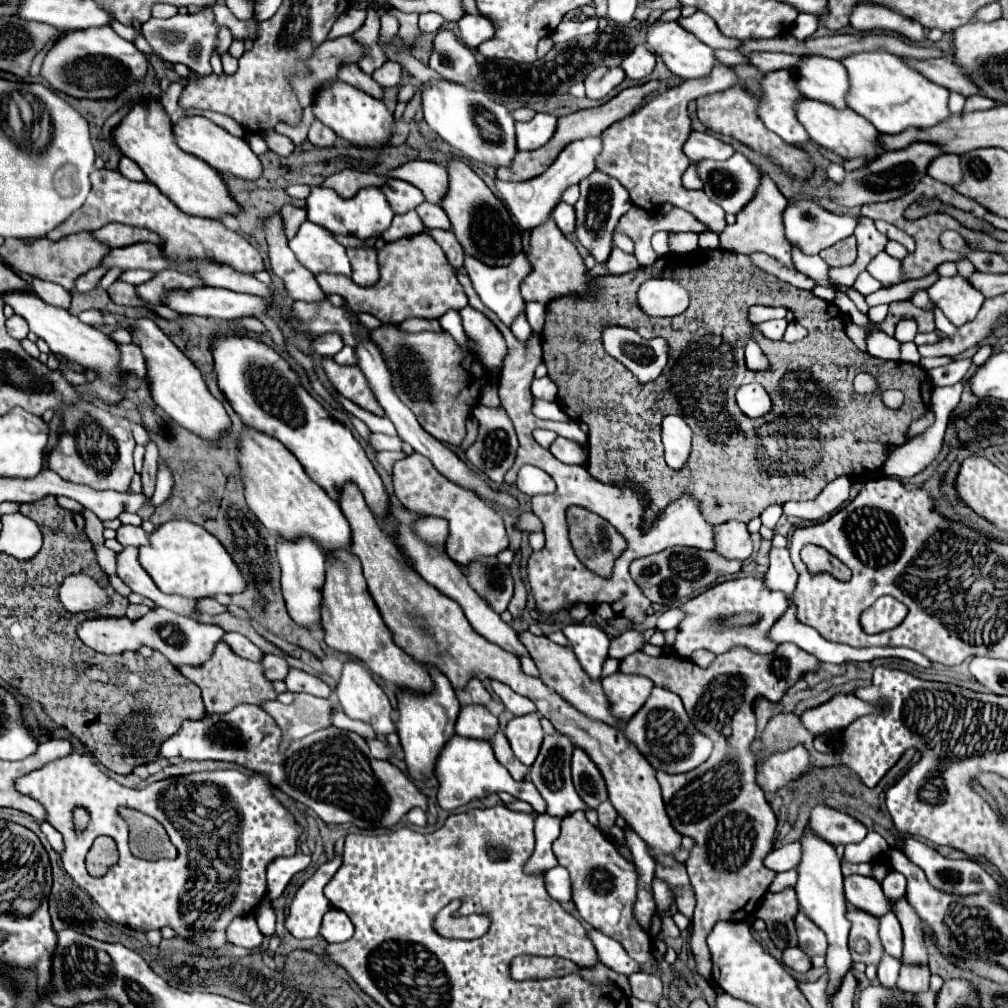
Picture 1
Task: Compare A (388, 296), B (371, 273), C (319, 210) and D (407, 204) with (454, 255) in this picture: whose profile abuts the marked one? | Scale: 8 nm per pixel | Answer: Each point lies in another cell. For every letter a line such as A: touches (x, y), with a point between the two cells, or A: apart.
A: touches (443, 252)
B: apart
C: apart
D: apart

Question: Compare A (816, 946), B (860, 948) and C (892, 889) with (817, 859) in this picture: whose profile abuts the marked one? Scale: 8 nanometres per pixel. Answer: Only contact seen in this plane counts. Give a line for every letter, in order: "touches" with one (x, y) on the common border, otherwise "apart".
A: touches (818, 927)
B: touches (848, 935)
C: apart

